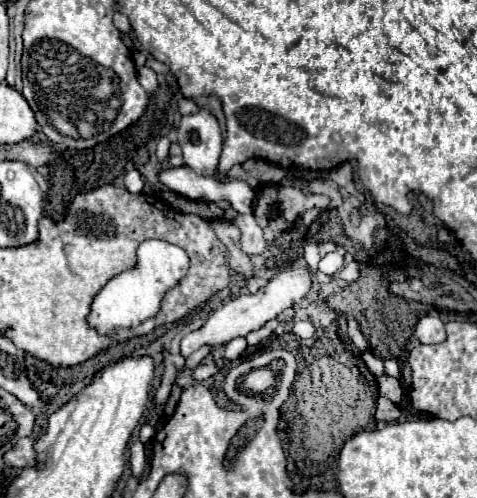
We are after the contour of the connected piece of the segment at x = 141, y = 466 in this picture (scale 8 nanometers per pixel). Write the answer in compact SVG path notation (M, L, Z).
M139 439L133 441L129 447L130 451L130 466L132 474L138 480L143 476L144 470L148 466L148 459L145 454L145 447Z

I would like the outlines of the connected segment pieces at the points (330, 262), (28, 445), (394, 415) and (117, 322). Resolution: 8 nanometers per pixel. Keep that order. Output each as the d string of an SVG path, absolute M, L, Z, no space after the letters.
M329 252L329 254L325 254L319 260L319 264L317 264L317 270L327 274L327 276L337 274L341 268L343 268L343 254L341 252Z
M23 438L23 440L19 440L9 452L3 454L3 462L5 462L5 466L11 466L11 468L35 466L33 438Z
M379 396L377 400L377 412L375 412L375 420L377 422L395 422L401 416L399 408L385 396Z
M163 240L141 242L141 246L137 248L135 266L121 274L115 274L93 298L91 310L85 316L87 324L103 336L115 336L115 332L121 328L139 326L141 322L153 318L159 312L161 300L171 288L181 282L181 278L187 274L187 268L189 256L183 248Z

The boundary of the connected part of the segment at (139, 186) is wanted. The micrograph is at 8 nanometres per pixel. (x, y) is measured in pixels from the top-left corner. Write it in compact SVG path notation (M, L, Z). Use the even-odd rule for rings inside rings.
M137 170L125 172L125 180L123 182L125 182L125 188L129 192L143 192L143 178L141 178L141 174Z

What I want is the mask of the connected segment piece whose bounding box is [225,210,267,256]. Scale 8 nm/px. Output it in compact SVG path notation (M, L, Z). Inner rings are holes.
M227 210L225 218L231 220L241 230L241 248L245 254L255 256L267 250L267 240L263 238L263 230L253 218L253 214L239 214L235 210Z

